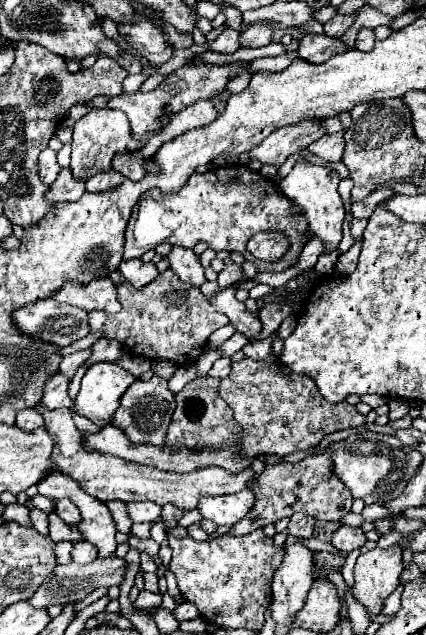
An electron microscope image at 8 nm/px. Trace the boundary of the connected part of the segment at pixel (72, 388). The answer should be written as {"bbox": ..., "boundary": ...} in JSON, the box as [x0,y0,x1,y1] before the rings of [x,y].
{"bbox":[68,365,89,401],"boundary":[[[85,365],[80,366],[80,368],[78,368],[78,370],[76,371],[76,374],[74,375],[74,377],[70,383],[68,393],[73,401],[75,401],[75,397],[79,391],[81,379],[84,376],[84,374],[86,373],[86,370],[88,368],[89,368],[89,366],[85,366]]]}

